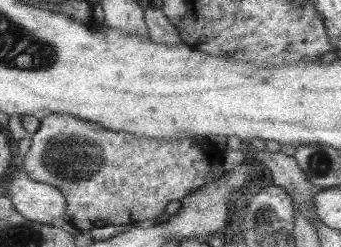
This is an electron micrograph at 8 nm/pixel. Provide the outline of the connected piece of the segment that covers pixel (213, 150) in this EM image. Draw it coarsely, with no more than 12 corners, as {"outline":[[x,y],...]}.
{"outline":[[40,116],[21,170],[79,231],[156,218],[225,174],[200,135]]}

